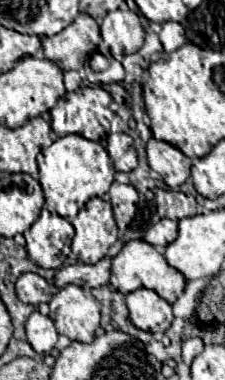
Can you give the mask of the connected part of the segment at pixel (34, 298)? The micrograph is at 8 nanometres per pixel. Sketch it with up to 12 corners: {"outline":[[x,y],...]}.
{"outline":[[38,274],[16,280],[16,296],[24,304],[50,302],[58,292]]}

